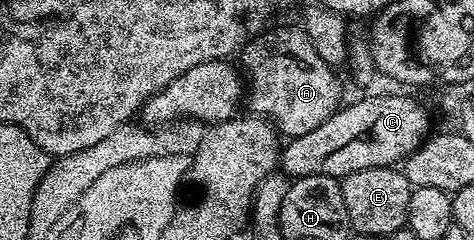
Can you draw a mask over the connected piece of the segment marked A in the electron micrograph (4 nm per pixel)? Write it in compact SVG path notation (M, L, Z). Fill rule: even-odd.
M302 27L275 28L252 40L250 37L238 53L237 60L245 77L245 100L251 103L250 111L271 121L284 137L317 130L321 122L341 107L336 69L317 54Z

